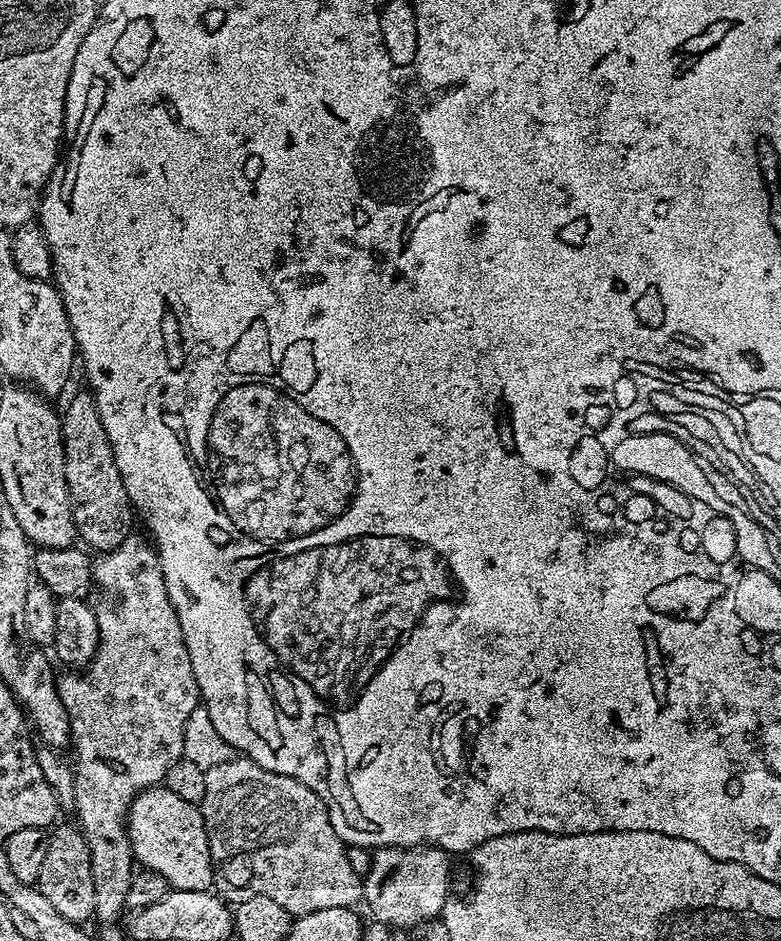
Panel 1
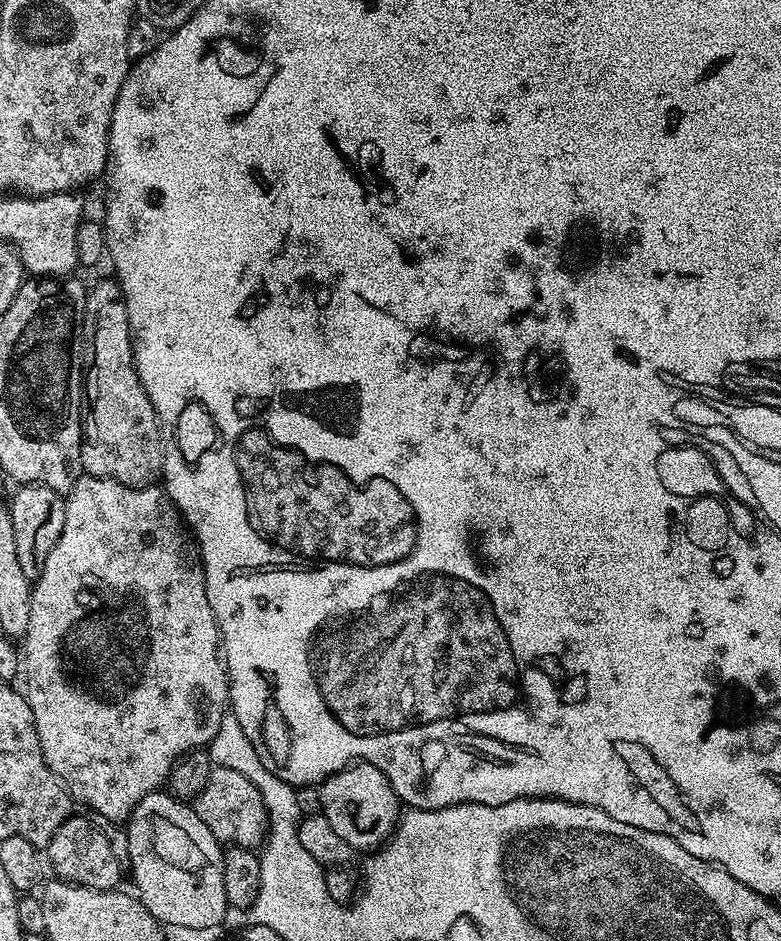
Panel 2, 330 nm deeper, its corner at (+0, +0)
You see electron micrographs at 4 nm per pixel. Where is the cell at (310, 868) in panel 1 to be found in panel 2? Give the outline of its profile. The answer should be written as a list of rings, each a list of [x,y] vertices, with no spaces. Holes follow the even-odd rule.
[[[213,767],[206,790],[194,801],[198,818],[210,826],[210,834],[224,846],[255,849],[263,845],[268,831],[268,814],[264,809],[262,794],[254,782],[236,770]]]

